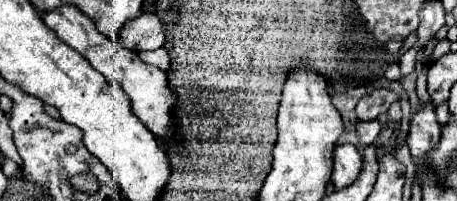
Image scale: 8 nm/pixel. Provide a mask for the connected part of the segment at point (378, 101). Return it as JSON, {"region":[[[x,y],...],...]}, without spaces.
{"region":[[[376,88],[372,94],[366,94],[356,104],[358,120],[374,120],[380,114],[386,114],[390,104],[398,100],[398,96],[386,88]]]}

